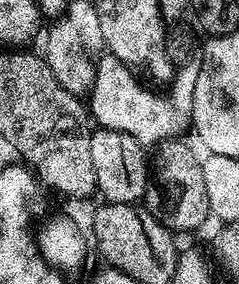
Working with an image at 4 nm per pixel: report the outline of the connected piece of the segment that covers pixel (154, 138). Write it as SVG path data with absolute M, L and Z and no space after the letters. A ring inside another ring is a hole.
M111 54L101 55L90 93L91 119L99 127L130 134L139 144L145 146L155 146L162 140L183 137L183 132L189 131L192 119L194 82L198 78L198 67L195 63L189 62L177 72L180 73L173 78L168 96L159 96L158 93L143 88L139 78L135 76L137 73L118 57Z

